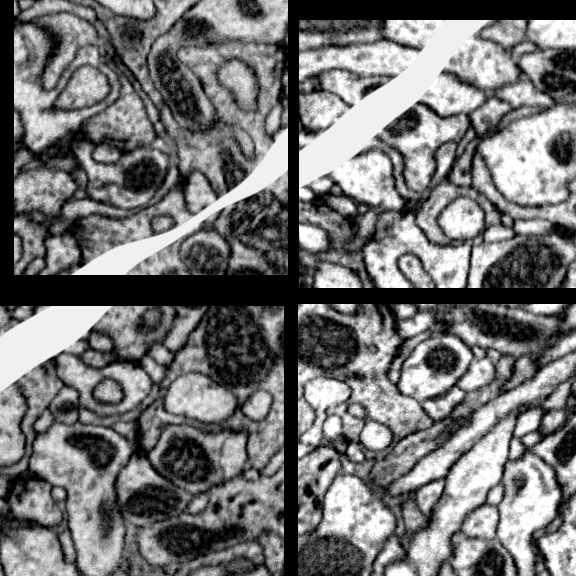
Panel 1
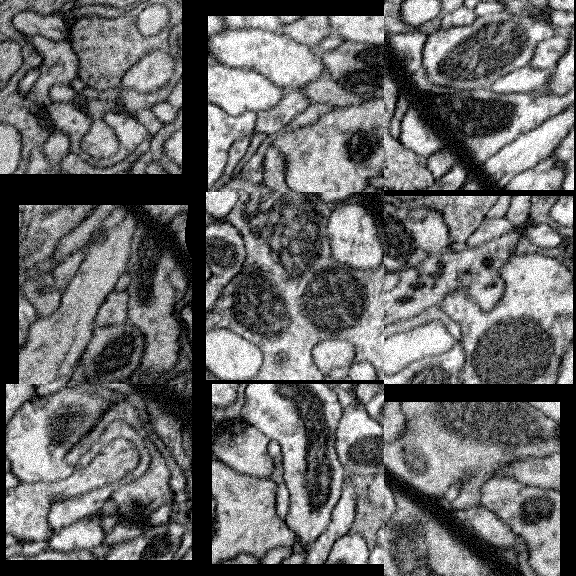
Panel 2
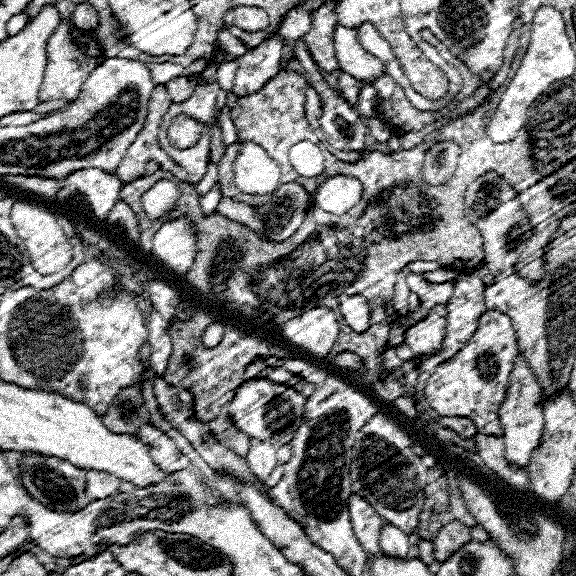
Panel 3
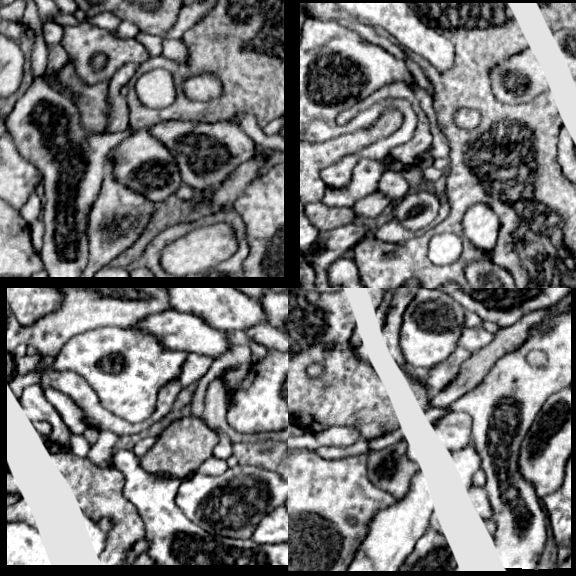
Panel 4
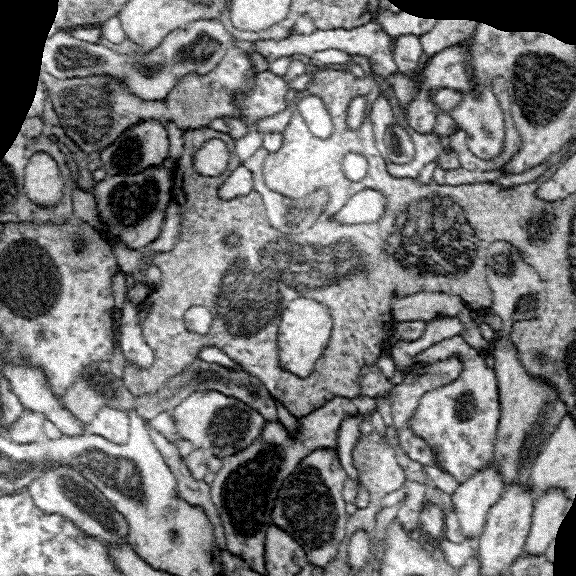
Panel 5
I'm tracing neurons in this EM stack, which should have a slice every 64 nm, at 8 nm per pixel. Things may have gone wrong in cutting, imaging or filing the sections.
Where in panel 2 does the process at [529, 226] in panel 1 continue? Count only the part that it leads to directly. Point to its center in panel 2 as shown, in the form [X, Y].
[484, 9]

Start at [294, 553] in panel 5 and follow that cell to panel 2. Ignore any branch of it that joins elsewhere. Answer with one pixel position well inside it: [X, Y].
[526, 80]

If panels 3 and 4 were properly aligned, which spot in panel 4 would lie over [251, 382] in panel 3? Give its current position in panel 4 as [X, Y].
[394, 341]

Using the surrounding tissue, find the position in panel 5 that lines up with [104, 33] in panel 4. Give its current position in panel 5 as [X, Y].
[272, 110]

